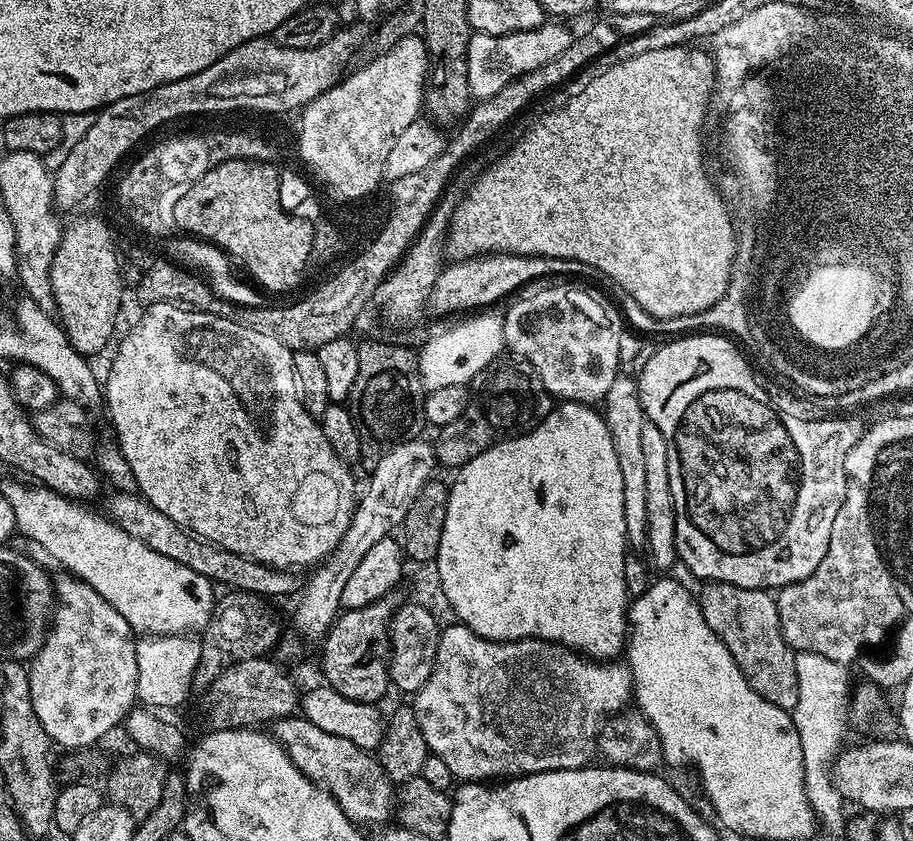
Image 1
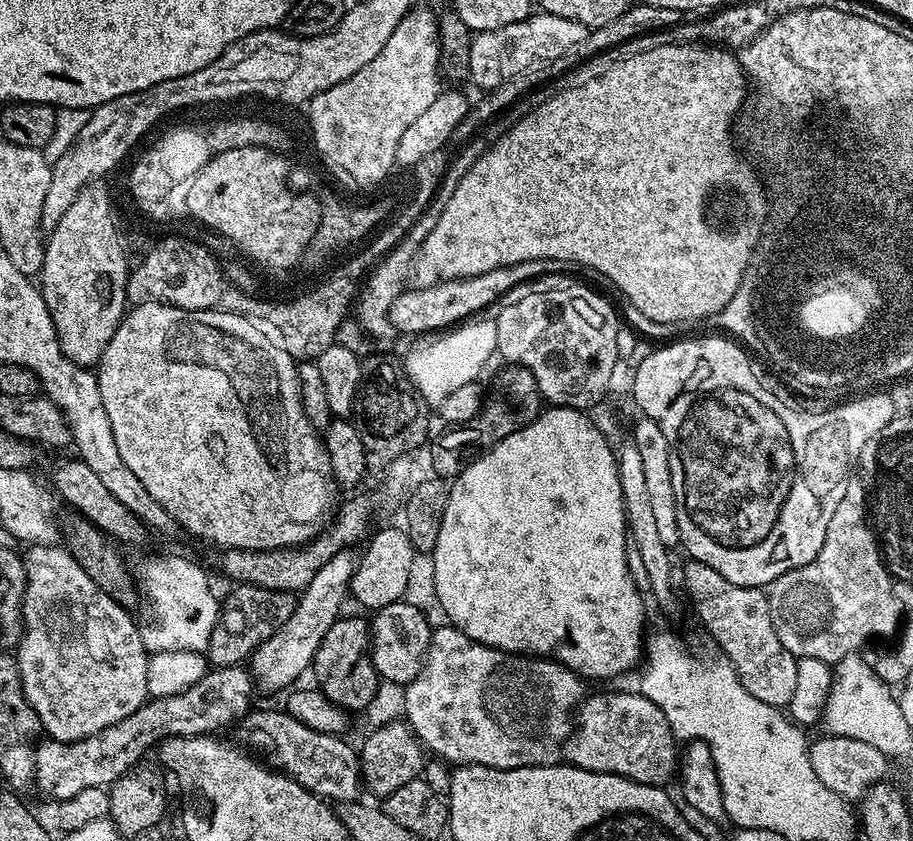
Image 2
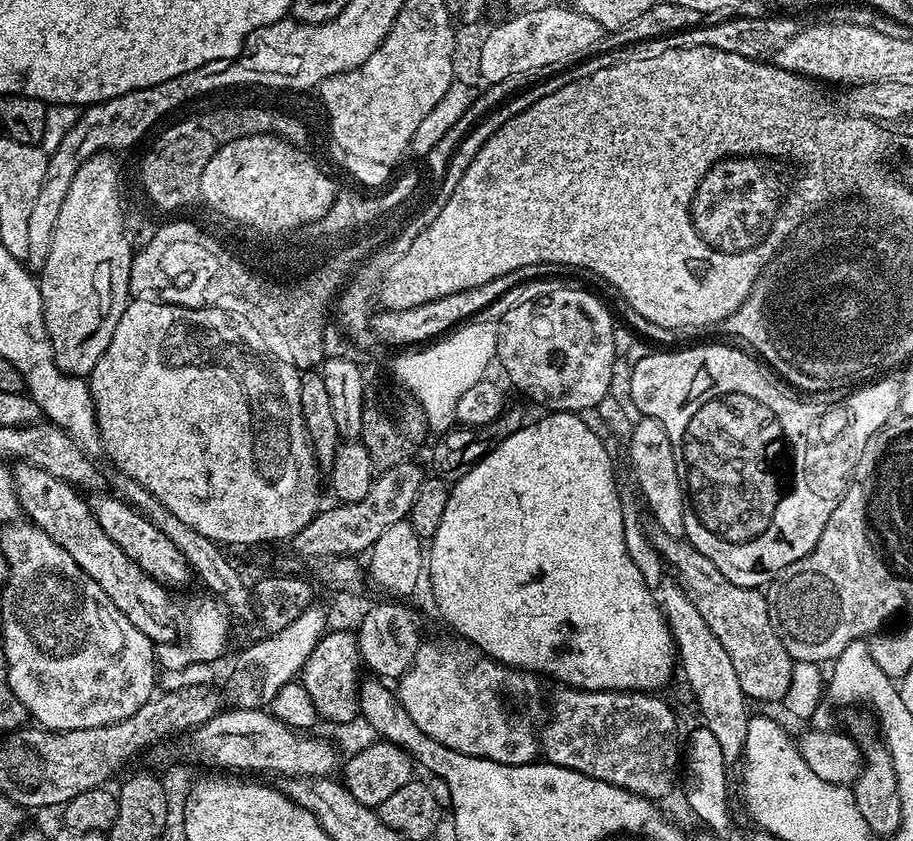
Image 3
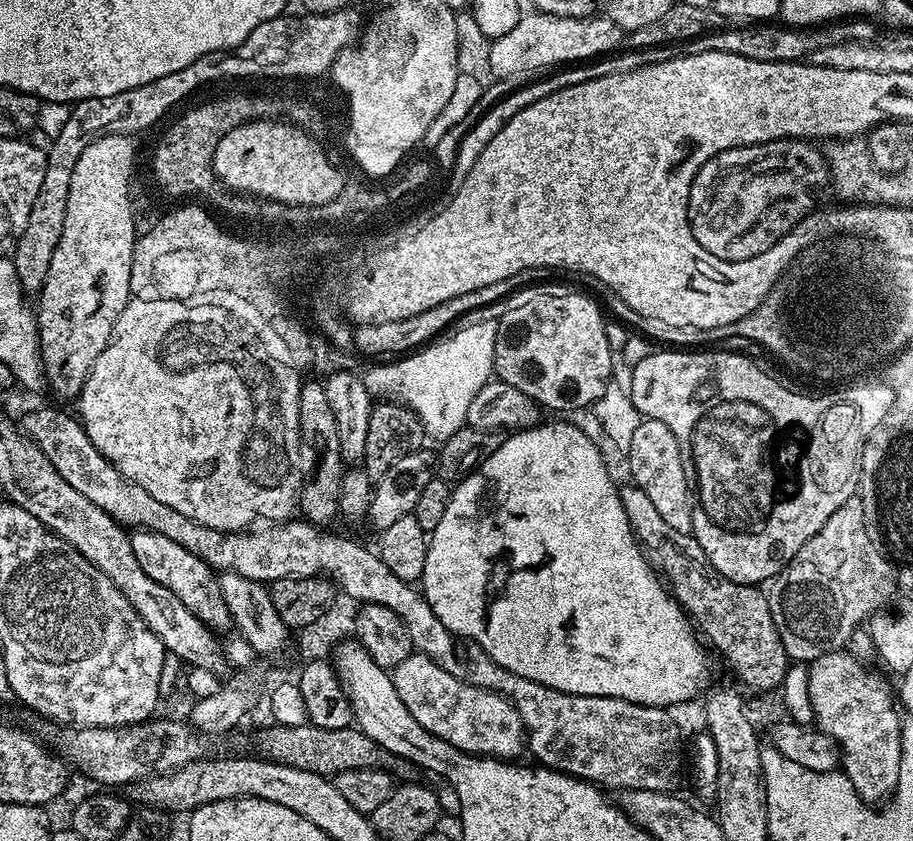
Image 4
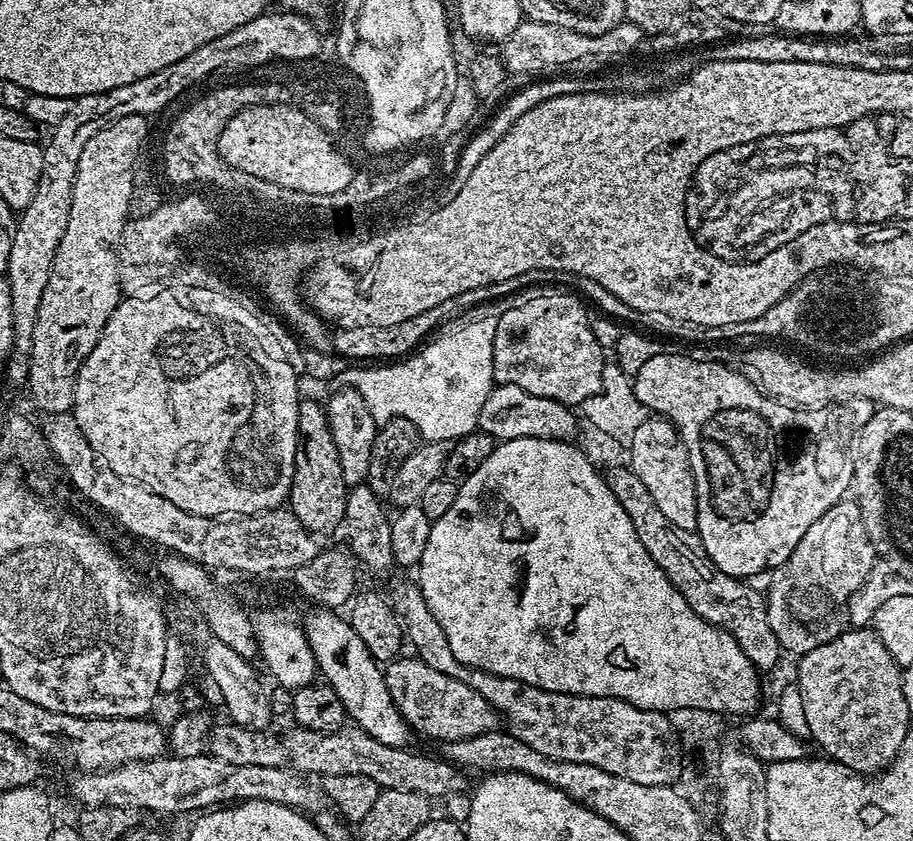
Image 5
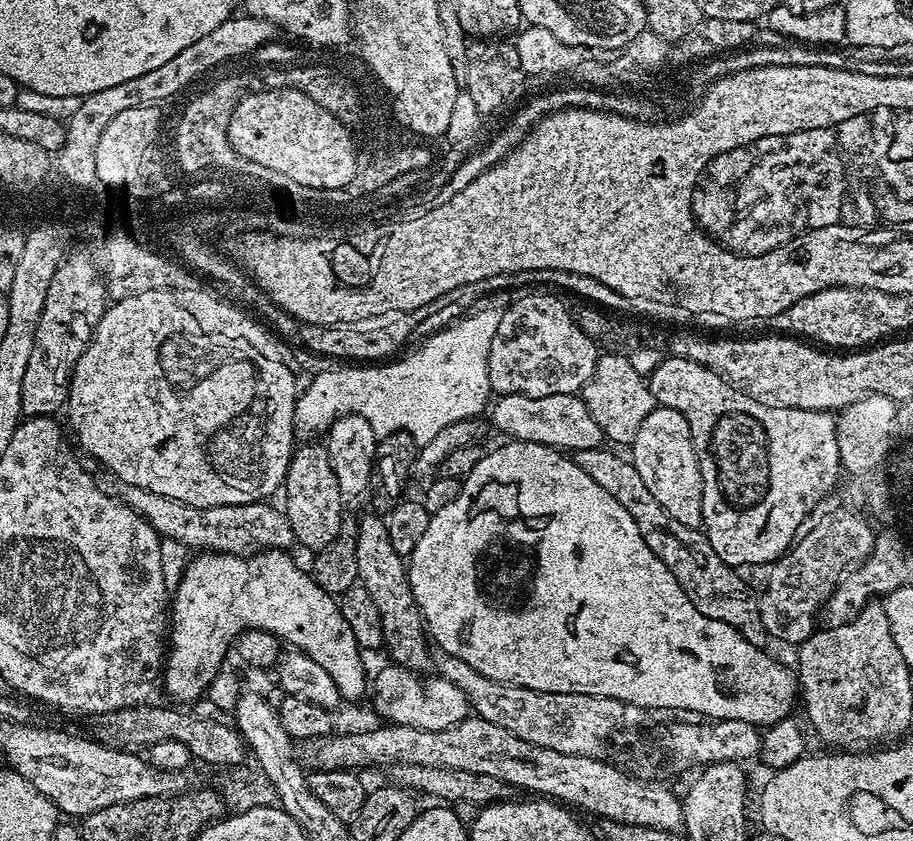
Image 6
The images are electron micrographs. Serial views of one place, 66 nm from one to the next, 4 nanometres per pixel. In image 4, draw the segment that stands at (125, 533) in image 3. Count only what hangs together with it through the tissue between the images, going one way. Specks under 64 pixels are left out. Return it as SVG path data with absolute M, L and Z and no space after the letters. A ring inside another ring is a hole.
M141 528L133 531L130 537L134 555L148 578L152 578L161 586L166 586L207 628L218 630L233 627L232 615L220 593L220 581L211 565L198 558L198 554L190 554L186 546L178 546L178 542L166 538L166 534Z

